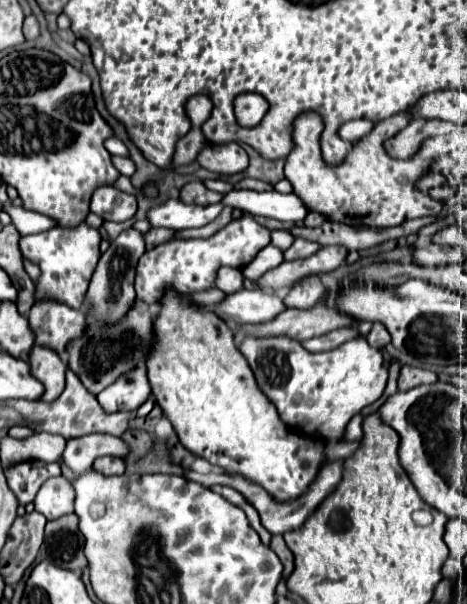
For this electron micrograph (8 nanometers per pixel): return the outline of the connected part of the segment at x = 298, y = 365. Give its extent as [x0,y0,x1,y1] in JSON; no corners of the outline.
[240,337,388,441]

